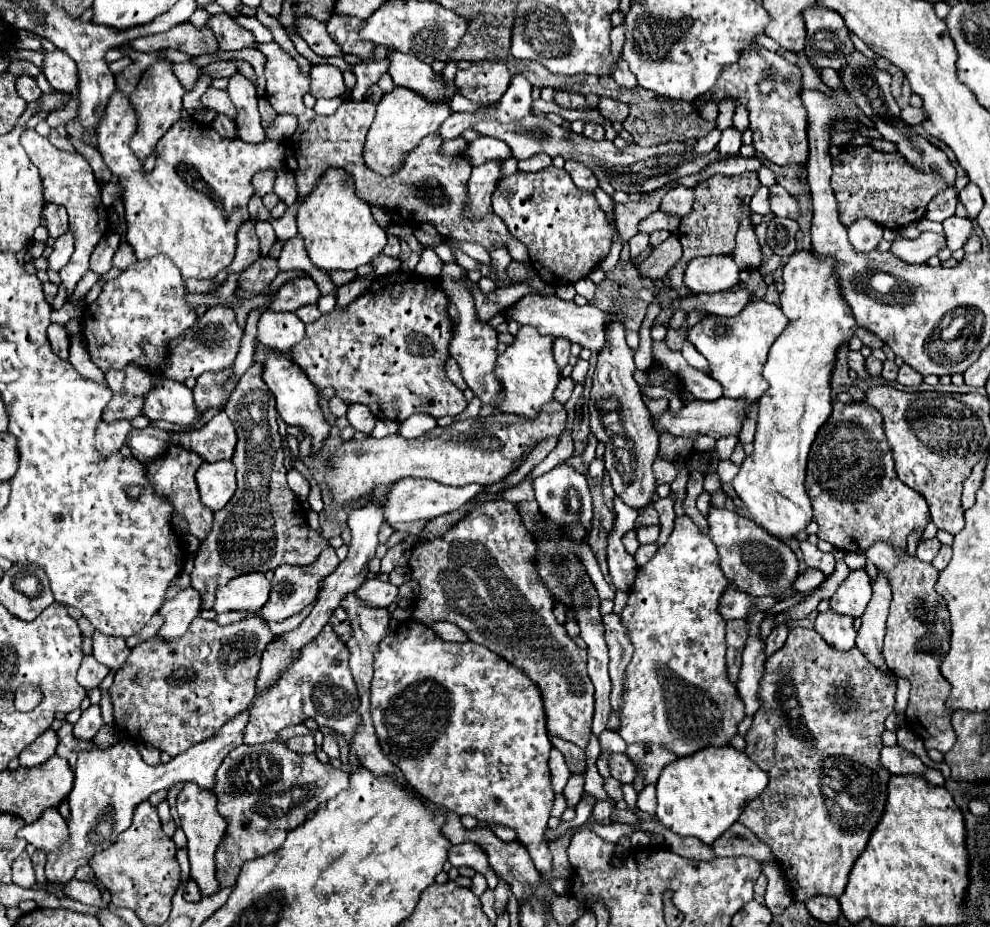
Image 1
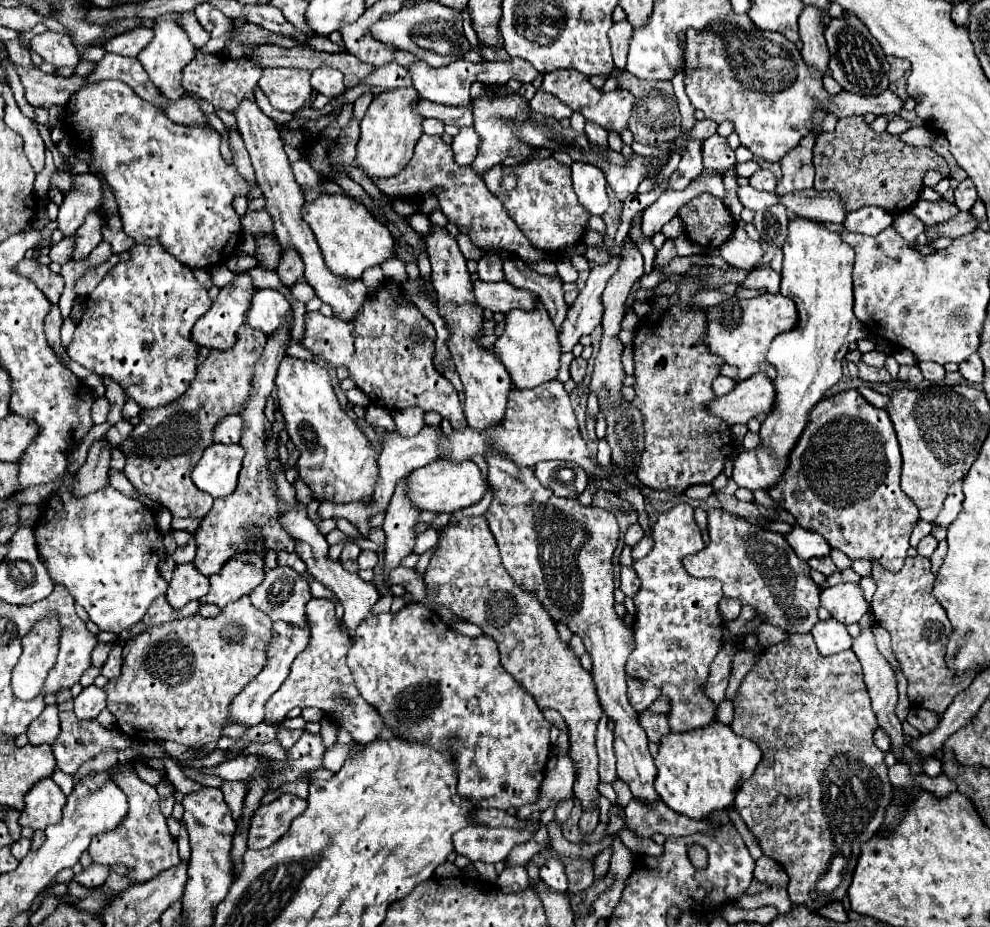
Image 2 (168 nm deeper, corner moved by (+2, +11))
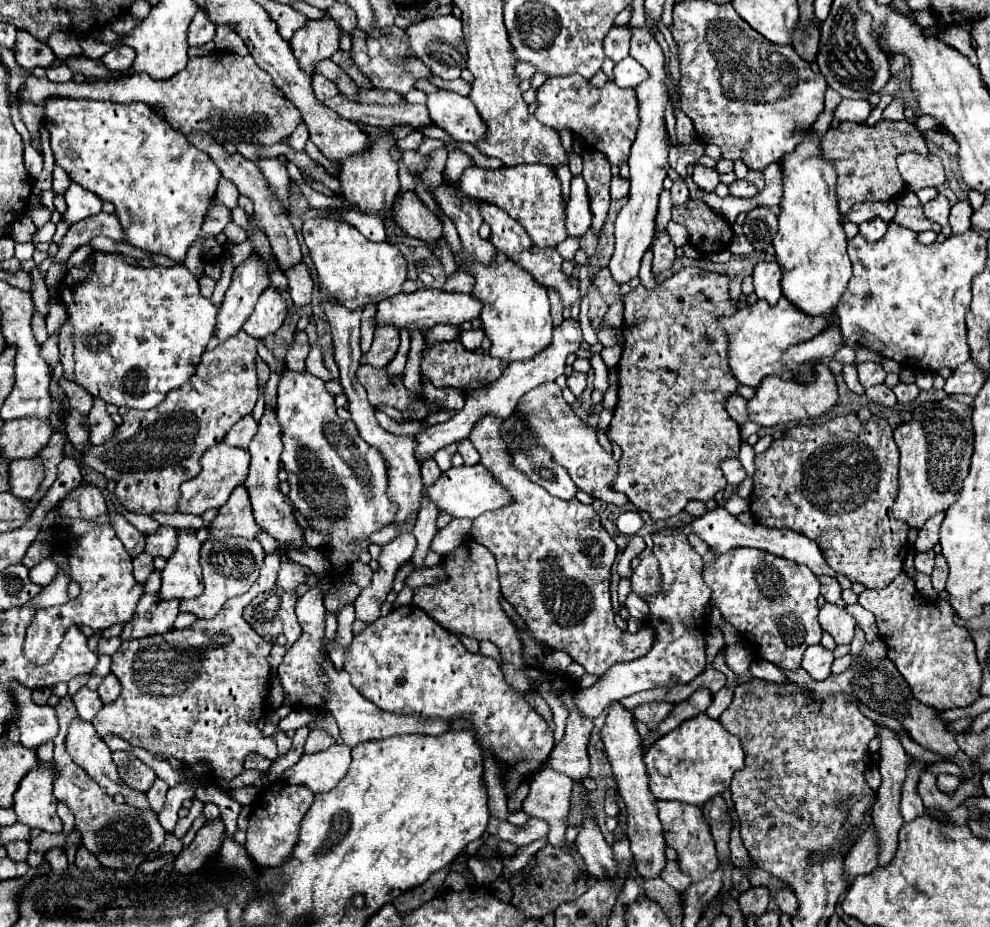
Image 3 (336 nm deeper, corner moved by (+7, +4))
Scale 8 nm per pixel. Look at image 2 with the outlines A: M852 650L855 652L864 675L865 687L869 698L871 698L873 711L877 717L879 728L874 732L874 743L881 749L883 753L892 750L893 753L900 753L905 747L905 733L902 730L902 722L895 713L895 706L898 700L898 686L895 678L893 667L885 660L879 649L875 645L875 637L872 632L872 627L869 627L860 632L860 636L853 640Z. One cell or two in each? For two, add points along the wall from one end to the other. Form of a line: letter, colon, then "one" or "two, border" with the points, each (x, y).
A: two, border (879, 727), (890, 739), (891, 749)

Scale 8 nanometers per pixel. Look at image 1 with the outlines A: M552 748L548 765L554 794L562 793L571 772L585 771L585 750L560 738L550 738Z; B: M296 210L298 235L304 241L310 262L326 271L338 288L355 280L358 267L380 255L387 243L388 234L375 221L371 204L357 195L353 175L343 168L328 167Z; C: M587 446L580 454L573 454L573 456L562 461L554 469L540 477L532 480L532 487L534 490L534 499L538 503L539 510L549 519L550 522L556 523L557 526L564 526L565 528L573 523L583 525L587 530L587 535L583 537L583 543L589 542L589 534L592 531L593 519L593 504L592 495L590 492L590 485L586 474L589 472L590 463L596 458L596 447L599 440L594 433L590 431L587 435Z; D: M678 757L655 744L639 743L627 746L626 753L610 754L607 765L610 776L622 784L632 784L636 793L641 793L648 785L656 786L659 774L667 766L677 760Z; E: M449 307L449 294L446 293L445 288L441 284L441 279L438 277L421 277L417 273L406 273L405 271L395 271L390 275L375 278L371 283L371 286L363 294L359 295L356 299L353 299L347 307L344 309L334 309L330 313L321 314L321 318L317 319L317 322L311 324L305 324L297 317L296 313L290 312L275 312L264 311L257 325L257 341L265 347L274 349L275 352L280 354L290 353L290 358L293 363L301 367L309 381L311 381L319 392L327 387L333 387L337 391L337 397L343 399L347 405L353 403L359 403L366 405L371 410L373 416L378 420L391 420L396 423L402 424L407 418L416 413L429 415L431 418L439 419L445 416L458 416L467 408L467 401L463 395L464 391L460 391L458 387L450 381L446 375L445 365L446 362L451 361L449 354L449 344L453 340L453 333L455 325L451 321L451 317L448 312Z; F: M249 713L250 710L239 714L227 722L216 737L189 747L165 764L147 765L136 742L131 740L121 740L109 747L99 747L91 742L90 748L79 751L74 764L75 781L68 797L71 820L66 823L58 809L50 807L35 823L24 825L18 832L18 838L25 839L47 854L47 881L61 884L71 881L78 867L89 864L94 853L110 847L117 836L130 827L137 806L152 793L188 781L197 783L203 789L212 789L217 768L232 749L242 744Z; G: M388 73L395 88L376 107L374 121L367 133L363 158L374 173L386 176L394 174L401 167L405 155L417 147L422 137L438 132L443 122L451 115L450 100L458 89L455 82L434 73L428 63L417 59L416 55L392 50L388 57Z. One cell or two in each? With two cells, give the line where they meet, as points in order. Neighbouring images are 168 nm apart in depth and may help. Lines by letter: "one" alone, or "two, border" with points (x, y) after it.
A: two, border (552, 746), (562, 754), (567, 766), (572, 771)
B: two, border (356, 271), (333, 269), (327, 272)
C: two, border (560, 464), (567, 463), (585, 475)
D: two, border (626, 753), (635, 769), (632, 784)
E: two, border (306, 324), (303, 337), (290, 352)
F: two, border (68, 823), (68, 840), (58, 850), (47, 854)
G: two, border (395, 86), (412, 88), (430, 100), (439, 101), (446, 99), (448, 101)

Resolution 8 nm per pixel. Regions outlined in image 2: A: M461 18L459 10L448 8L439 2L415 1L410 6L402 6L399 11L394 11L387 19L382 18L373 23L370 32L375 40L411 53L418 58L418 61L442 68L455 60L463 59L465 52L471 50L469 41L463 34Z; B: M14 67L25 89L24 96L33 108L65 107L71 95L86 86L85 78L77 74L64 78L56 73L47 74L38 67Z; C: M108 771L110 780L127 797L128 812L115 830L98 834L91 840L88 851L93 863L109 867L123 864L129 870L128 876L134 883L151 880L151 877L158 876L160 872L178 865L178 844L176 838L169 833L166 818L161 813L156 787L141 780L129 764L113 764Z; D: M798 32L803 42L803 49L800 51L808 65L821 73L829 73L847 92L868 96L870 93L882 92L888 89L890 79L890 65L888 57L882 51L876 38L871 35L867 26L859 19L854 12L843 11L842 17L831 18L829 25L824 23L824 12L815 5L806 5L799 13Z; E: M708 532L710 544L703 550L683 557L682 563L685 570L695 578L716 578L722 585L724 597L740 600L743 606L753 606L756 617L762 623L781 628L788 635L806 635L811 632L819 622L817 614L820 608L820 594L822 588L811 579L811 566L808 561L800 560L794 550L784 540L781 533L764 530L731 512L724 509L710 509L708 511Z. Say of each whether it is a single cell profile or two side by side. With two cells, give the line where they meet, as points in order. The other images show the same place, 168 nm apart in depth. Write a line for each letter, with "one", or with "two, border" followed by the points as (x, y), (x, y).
A: one
B: one
C: one
D: two, border (826, 25), (823, 37), (829, 54), (827, 62), (828, 72)
E: one

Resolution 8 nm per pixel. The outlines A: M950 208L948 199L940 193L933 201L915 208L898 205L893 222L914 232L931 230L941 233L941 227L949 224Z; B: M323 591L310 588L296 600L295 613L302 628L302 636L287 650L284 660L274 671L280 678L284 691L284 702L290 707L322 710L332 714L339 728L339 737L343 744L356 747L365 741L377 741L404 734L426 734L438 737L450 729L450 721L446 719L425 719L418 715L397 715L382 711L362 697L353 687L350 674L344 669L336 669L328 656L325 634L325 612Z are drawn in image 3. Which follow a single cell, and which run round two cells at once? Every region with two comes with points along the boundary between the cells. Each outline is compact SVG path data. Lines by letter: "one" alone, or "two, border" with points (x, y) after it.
A: two, border (921, 206), (923, 214), (941, 226)
B: one

